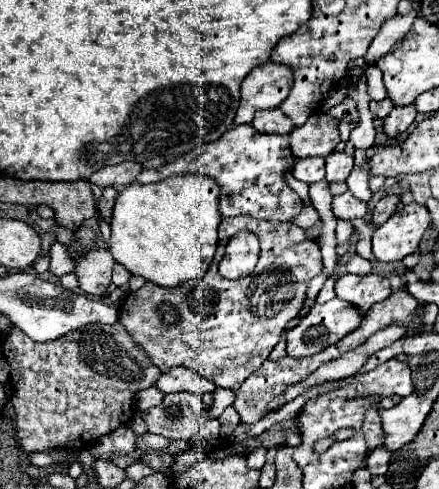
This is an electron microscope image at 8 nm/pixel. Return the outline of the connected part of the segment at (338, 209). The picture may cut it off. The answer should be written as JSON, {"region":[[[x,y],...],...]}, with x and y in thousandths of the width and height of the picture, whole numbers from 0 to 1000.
{"region":[[[786,391],[781,399],[763,399],[754,427],[759,427],[759,440],[768,448],[786,448],[786,452],[822,448],[836,440],[836,415],[809,407],[800,399],[800,391]]]}

